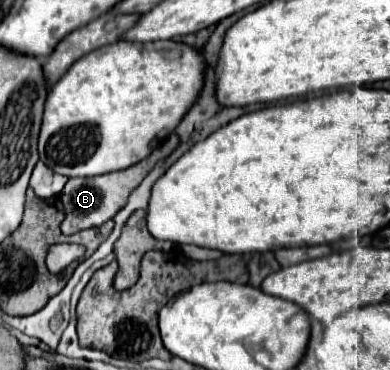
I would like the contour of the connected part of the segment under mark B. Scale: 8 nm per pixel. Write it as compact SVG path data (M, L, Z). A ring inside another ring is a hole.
M175 136L167 138L163 142L163 146L155 148L149 154L149 158L145 158L145 160L141 160L141 162L125 168L125 170L111 172L111 174L103 174L103 176L93 176L93 178L71 178L65 184L63 192L61 192L61 202L63 202L63 208L65 208L65 220L61 224L61 232L63 234L75 234L79 230L87 230L87 228L93 228L93 226L101 226L107 220L111 220L117 214L117 210L121 210L121 206L125 206L129 192L137 184L141 184L141 180L155 166L155 162L161 160L161 158L167 158L173 150L175 150Z

